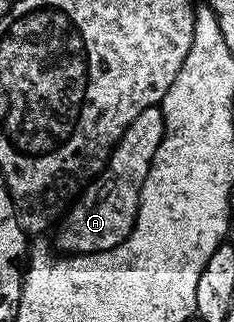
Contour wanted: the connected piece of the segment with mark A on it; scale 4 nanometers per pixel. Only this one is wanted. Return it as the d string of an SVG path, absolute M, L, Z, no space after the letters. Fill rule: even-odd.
M151 106L138 112L130 128L122 132L104 170L80 191L78 197L59 219L55 227L56 242L54 238L57 251L68 256L101 254L104 250L113 250L128 239L138 216L140 189L150 172L154 152L158 152L158 144L162 144L163 135L164 112L160 106Z

